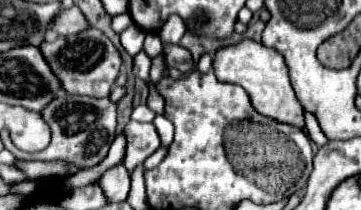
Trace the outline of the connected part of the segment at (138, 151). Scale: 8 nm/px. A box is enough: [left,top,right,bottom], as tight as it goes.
[122,120,160,172]

